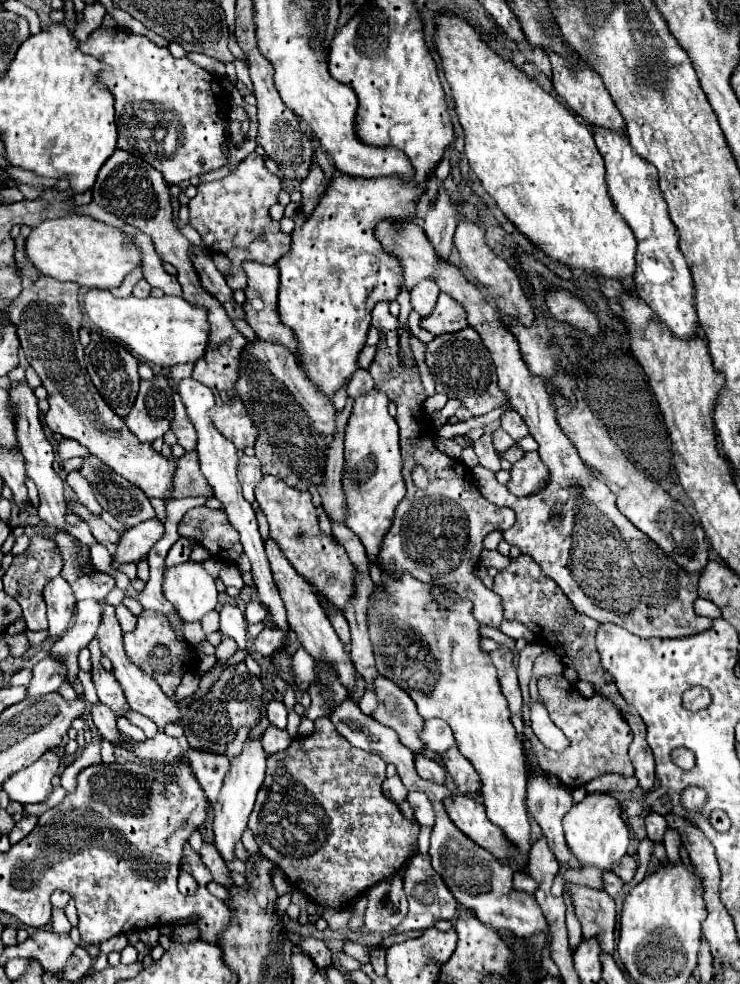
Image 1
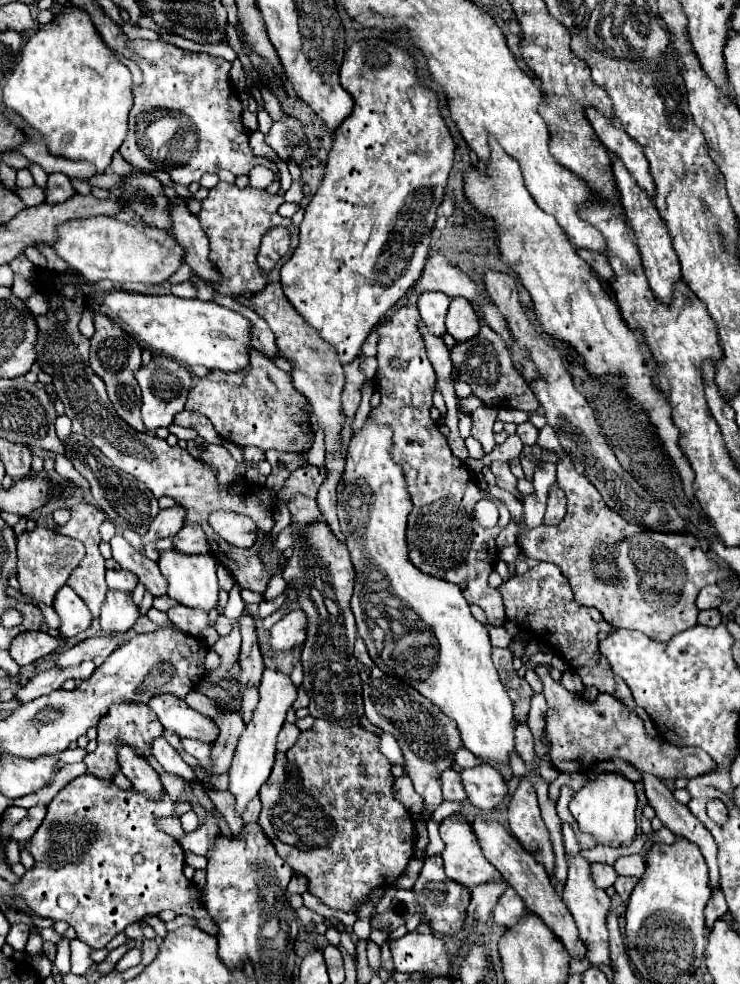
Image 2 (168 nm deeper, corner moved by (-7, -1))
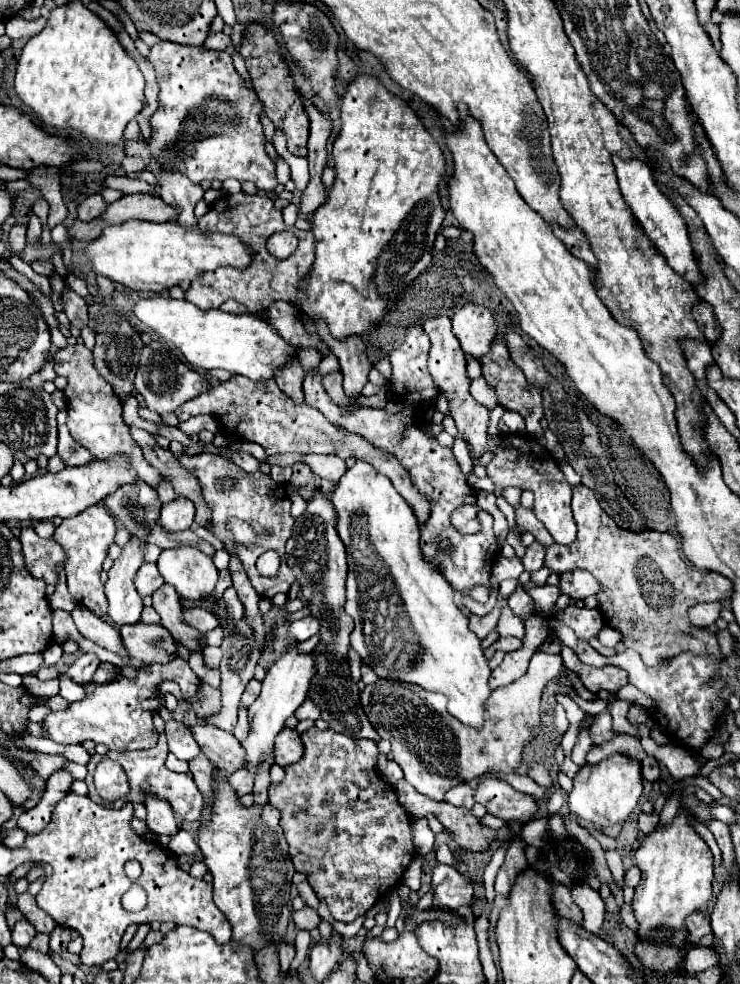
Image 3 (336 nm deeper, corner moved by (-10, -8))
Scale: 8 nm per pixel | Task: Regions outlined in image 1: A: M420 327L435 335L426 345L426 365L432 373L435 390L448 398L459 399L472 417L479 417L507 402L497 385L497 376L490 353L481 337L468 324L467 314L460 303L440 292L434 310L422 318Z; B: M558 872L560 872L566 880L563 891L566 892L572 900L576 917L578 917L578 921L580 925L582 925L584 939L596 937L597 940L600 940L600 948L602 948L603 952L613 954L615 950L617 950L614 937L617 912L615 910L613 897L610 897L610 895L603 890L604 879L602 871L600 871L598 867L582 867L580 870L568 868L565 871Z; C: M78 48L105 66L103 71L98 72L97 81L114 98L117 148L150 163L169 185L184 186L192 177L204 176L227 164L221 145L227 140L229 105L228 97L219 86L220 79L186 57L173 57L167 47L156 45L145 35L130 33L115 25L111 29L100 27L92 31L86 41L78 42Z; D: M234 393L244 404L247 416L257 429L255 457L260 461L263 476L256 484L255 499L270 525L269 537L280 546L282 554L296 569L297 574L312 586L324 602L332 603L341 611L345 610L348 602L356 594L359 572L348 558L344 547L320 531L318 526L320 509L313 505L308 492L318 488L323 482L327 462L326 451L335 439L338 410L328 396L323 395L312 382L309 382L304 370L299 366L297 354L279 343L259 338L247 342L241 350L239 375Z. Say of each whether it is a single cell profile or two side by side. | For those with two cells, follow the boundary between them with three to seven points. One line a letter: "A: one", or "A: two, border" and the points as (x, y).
A: two, border (469, 325), (456, 332), (445, 332), (435, 336)
B: two, border (566, 882), (585, 884), (603, 890)
C: one
D: two, border (263, 474), (272, 474), (281, 478), (289, 486), (307, 491)

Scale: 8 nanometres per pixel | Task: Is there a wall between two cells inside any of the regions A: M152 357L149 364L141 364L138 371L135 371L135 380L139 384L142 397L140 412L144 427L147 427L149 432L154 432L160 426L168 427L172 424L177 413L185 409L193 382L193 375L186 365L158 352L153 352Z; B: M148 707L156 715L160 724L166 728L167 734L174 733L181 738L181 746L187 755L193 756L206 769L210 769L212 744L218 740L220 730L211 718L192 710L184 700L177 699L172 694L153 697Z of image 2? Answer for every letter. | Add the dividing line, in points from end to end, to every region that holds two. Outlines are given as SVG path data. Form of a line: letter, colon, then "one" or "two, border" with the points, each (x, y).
A: one
B: two, border (181, 739), (183, 737), (192, 738), (203, 741), (210, 746)

